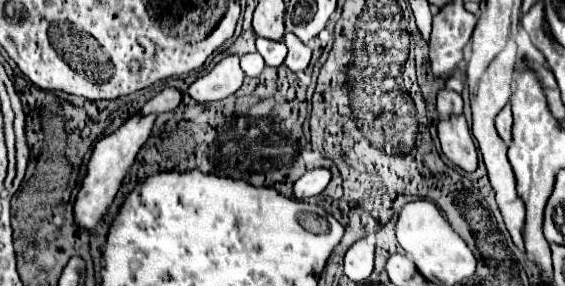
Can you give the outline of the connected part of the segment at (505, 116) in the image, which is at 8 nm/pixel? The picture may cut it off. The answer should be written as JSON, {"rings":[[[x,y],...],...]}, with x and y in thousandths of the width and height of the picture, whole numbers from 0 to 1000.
{"rings":[[[894,367],[880,416],[876,416],[876,437],[880,437],[880,465],[883,479],[897,500],[897,510],[904,503],[904,437],[908,437],[908,409],[904,409],[904,367]]]}

